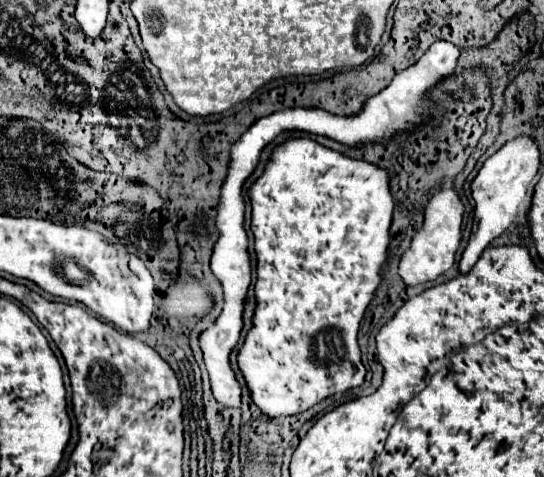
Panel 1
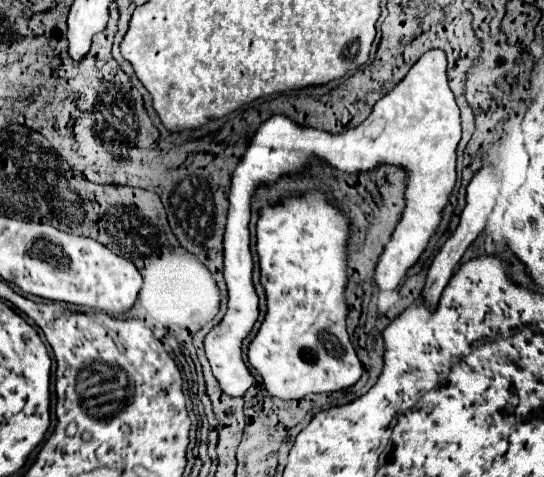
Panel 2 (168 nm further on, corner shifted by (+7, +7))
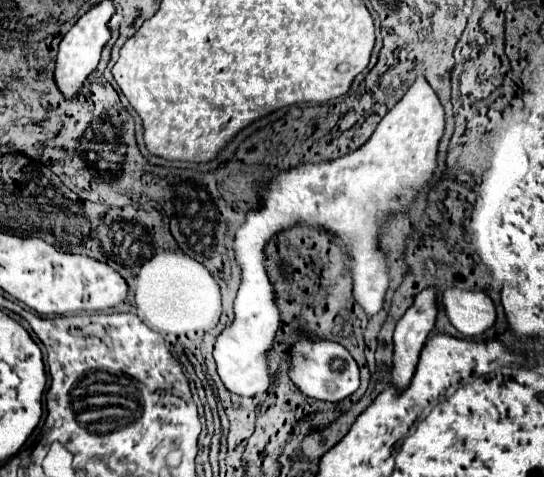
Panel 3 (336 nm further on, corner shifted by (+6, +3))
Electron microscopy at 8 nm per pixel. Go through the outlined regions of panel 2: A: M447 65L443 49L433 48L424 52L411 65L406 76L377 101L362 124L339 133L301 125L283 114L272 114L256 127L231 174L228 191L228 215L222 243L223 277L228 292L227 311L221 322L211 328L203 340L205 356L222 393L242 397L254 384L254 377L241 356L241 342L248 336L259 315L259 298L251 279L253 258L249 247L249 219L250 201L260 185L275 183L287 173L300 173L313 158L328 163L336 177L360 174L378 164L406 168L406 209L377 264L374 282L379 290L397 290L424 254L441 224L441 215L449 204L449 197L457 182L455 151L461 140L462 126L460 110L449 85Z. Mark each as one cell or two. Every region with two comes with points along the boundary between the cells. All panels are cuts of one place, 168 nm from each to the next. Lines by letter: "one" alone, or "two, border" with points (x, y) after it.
A: one

